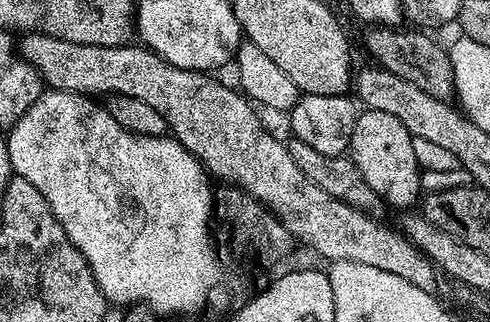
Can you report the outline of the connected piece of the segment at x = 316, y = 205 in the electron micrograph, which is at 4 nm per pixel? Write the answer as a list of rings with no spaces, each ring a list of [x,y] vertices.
[[[28,32],[21,38],[24,39],[22,39],[21,42],[19,39],[18,42],[19,57],[32,65],[33,68],[40,73],[41,83],[43,83],[45,87],[53,90],[65,90],[71,94],[87,94],[89,96],[101,96],[100,94],[115,96],[121,94],[127,98],[142,100],[142,104],[150,104],[150,108],[154,108],[166,120],[171,137],[175,138],[177,142],[181,142],[183,146],[199,160],[201,166],[204,167],[209,175],[215,176],[215,174],[217,174],[218,177],[225,178],[228,184],[243,190],[245,195],[251,196],[255,201],[259,202],[261,206],[271,210],[272,215],[288,229],[289,235],[291,235],[293,239],[297,238],[302,245],[309,246],[314,253],[321,254],[322,257],[328,258],[327,260],[331,260],[332,262],[337,262],[338,260],[354,260],[354,264],[370,264],[370,268],[382,268],[382,272],[394,272],[394,276],[402,276],[402,280],[406,280],[406,284],[414,284],[414,288],[422,288],[422,292],[426,292],[433,296],[439,295],[441,299],[453,298],[460,306],[468,306],[471,304],[472,298],[474,299],[474,292],[470,287],[461,286],[460,283],[452,281],[447,274],[441,274],[440,269],[438,269],[438,267],[436,267],[435,264],[409,240],[409,238],[404,237],[403,233],[400,233],[394,228],[391,230],[390,227],[383,226],[382,223],[376,222],[380,220],[377,220],[373,215],[364,214],[360,210],[350,208],[350,204],[342,204],[342,200],[334,200],[334,196],[330,196],[330,192],[322,192],[322,188],[318,188],[318,184],[314,184],[314,180],[302,176],[302,168],[298,168],[298,164],[294,164],[294,160],[291,159],[288,152],[287,145],[285,145],[283,141],[280,143],[270,131],[264,130],[263,124],[260,123],[259,116],[256,115],[257,107],[253,105],[249,99],[245,98],[239,89],[233,88],[233,90],[231,90],[230,87],[223,86],[220,82],[215,82],[215,80],[212,79],[214,77],[209,76],[207,73],[198,70],[183,70],[182,68],[175,67],[174,64],[164,62],[154,51],[149,50],[141,44],[134,44],[134,46],[128,46],[129,44],[121,44],[119,46],[91,46],[90,44],[74,44],[65,38],[55,38],[49,34],[42,34],[39,32]]]

